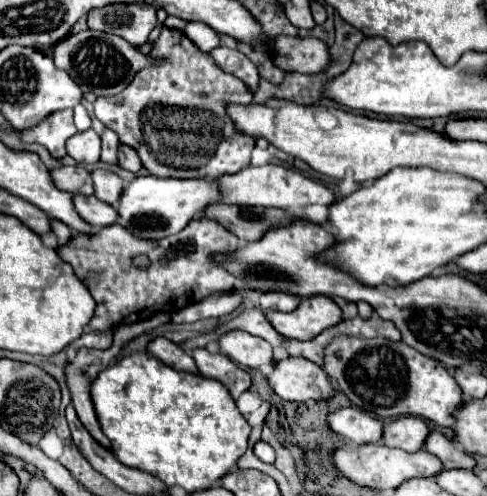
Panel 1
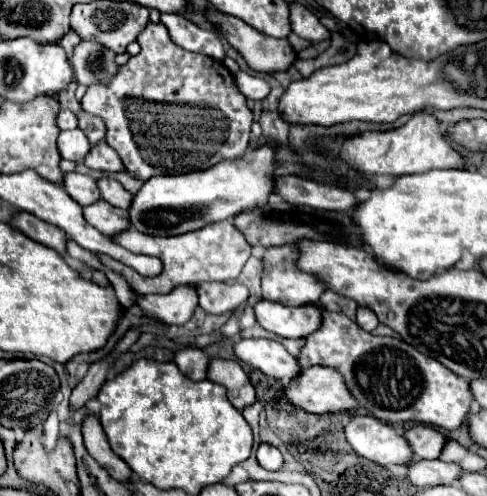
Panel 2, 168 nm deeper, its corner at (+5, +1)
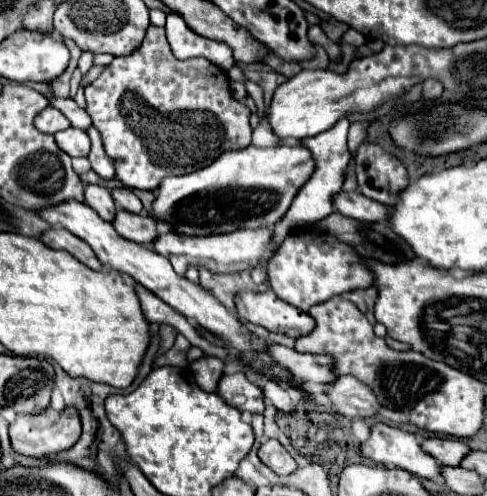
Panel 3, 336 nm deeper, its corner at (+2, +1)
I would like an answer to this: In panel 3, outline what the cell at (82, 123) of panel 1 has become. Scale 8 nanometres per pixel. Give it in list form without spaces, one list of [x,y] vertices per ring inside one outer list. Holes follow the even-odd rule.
[[[47,108],[43,112],[37,114],[35,118],[35,126],[41,130],[41,132],[55,134],[58,131],[65,130],[71,126],[69,120],[55,108]]]

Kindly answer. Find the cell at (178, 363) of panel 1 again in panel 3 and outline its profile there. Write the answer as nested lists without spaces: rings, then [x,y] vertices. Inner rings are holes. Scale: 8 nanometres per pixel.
[[[201,356],[199,360],[193,360],[189,364],[191,374],[195,376],[195,382],[199,382],[199,386],[207,392],[215,392],[215,386],[219,382],[219,378],[223,376],[225,364],[219,358],[211,358],[211,356]]]

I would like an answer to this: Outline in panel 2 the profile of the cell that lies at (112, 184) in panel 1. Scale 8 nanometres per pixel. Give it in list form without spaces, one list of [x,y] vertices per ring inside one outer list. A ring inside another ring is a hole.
[[[112,178],[98,180],[98,188],[100,188],[100,194],[102,194],[102,200],[110,202],[112,206],[128,208],[132,204],[132,194],[128,190],[124,190],[124,186],[118,184]]]

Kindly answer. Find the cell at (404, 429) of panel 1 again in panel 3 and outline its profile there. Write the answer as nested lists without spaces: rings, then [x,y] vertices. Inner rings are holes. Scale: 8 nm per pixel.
[[[423,438],[421,448],[443,466],[459,466],[461,458],[471,450],[467,444],[453,438]]]

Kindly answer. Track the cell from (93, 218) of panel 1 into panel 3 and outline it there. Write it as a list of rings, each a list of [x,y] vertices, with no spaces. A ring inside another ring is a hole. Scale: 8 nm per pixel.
[[[117,210],[111,224],[119,236],[123,236],[131,242],[151,244],[155,240],[155,220],[151,216],[133,214],[127,210]]]

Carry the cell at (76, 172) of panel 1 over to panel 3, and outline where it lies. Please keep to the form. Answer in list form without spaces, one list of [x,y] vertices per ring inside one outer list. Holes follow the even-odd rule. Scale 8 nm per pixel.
[[[85,184],[85,204],[91,206],[107,222],[111,222],[117,210],[111,192],[99,184]]]

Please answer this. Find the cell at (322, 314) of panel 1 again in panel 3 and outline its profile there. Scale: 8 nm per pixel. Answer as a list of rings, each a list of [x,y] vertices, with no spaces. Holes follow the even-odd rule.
[[[271,290],[239,292],[235,304],[241,320],[259,324],[269,332],[301,338],[305,334],[311,334],[311,330],[315,328],[315,320],[307,312],[301,312],[291,304],[279,300]]]

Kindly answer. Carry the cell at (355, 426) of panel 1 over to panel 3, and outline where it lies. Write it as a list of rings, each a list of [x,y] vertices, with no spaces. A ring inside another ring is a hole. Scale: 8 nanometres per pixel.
[[[383,422],[371,428],[369,440],[361,444],[361,454],[383,466],[397,466],[421,478],[439,476],[441,464],[421,450],[421,438]]]

